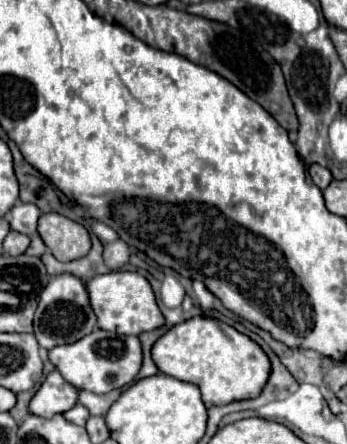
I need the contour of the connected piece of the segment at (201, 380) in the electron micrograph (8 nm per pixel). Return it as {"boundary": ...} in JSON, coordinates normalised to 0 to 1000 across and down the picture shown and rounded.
{"boundary":[[[559,712],[484,743],[444,775],[438,806],[467,842],[565,865],[599,919],[749,892],[749,874],[761,874],[784,838],[767,793],[720,757],[651,725],[588,712]]]}

